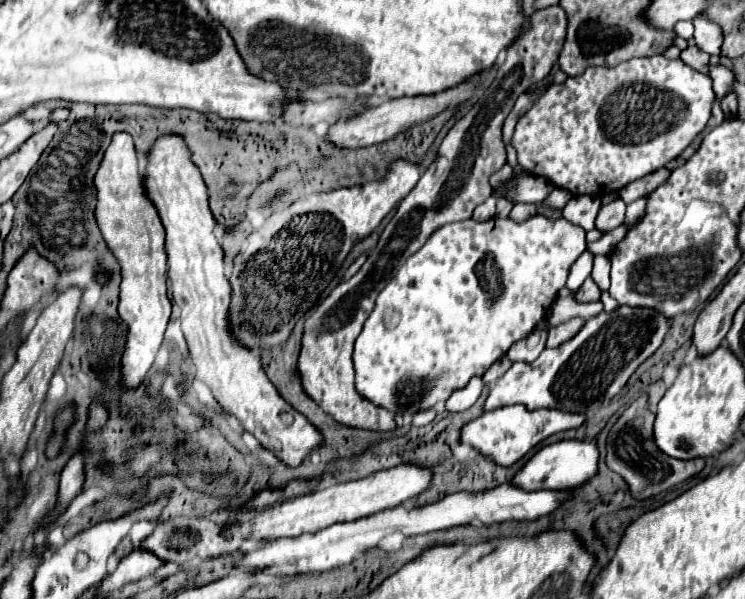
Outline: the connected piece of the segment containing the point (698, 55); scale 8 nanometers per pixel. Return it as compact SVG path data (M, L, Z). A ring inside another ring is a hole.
M688 45L682 53L680 53L680 59L684 59L684 63L688 63L690 67L696 67L698 71L704 71L708 73L708 61L710 61L710 55L700 51L696 45Z

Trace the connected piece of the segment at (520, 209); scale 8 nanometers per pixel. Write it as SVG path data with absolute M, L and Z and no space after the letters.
M516 203L514 207L512 207L512 211L510 211L510 217L514 219L514 221L518 221L518 223L522 223L522 221L526 221L526 219L530 219L532 215L536 215L536 205L532 205L532 203Z

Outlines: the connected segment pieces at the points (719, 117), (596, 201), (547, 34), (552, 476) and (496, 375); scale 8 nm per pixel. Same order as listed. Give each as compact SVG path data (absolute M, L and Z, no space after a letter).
M716 99L714 109L712 109L712 117L710 117L710 121L708 121L708 125L706 125L706 131L704 131L704 133L708 133L708 131L712 131L714 127L718 127L724 119L726 119L726 117L724 117L724 113L722 113L722 109L720 109L720 99Z
M574 195L566 207L564 207L564 219L584 227L586 231L590 231L594 227L596 215L600 211L600 197L592 197L592 195Z
M552 5L548 9L536 11L526 19L526 27L514 39L508 49L506 61L498 67L496 79L484 91L484 99L480 97L476 105L448 131L440 145L438 157L444 159L446 167L438 169L442 183L430 183L430 173L436 173L436 163L432 163L416 187L402 199L396 215L384 227L378 245L370 251L366 263L360 271L340 283L312 313L312 317L304 323L302 351L298 359L300 377L304 391L338 423L350 427L364 427L374 431L392 431L396 427L394 415L384 407L374 405L364 399L354 385L354 365L352 365L352 349L354 341L362 331L364 321L374 309L374 301L384 285L396 275L396 271L406 263L410 255L414 255L428 237L446 223L464 221L472 217L476 205L484 203L492 195L490 177L500 171L506 163L506 147L502 141L502 123L512 111L520 93L524 93L534 83L542 81L550 67L556 63L564 39L566 39L568 19L566 11L560 5Z
M558 441L552 445L544 445L540 451L536 451L524 465L518 469L518 473L512 479L512 485L524 489L524 491L562 491L576 487L580 483L586 483L590 477L596 475L596 463L598 463L598 449L596 441Z
M506 355L502 359L498 359L496 363L492 363L492 367L484 373L484 383L494 383L496 379L500 379L508 371L510 365L512 365L512 361Z

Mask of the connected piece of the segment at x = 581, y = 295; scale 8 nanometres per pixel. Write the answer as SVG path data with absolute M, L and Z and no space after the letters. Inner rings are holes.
M588 277L588 279L582 283L582 287L580 287L578 291L574 291L574 299L576 299L578 303L598 301L598 299L600 299L600 289L598 289L598 285L594 283L592 277Z

